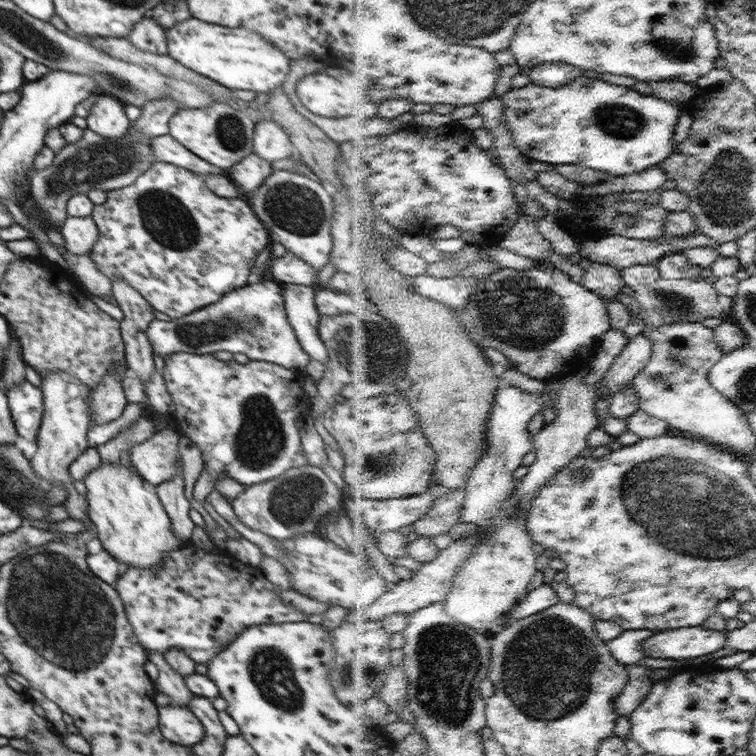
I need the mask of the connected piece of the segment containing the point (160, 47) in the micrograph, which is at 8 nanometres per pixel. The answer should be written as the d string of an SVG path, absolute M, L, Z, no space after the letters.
M148 13L134 24L126 37L139 49L154 54L167 52L166 29Z

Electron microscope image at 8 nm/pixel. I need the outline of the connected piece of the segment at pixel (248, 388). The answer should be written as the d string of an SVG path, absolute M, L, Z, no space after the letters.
M176 352L165 356L162 371L165 386L175 407L174 427L181 435L186 435L201 451L204 468L213 480L224 475L244 486L266 482L284 471L308 465L302 450L297 421L302 414L316 404L304 391L304 370L288 369L266 361L249 361L241 364L234 359L222 361L212 354L189 354Z

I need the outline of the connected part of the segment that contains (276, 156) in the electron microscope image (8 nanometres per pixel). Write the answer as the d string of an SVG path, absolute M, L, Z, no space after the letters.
M268 118L255 124L253 152L270 162L296 155L288 132Z

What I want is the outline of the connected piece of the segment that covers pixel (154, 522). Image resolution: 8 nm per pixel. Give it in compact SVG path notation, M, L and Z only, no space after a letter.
M102 462L100 467L92 470L81 483L88 500L88 515L95 525L95 532L104 551L114 559L126 563L128 568L148 568L160 561L174 550L179 550L185 543L171 534L171 522L165 508L156 495L155 486L148 484L136 471L134 465L114 465Z

